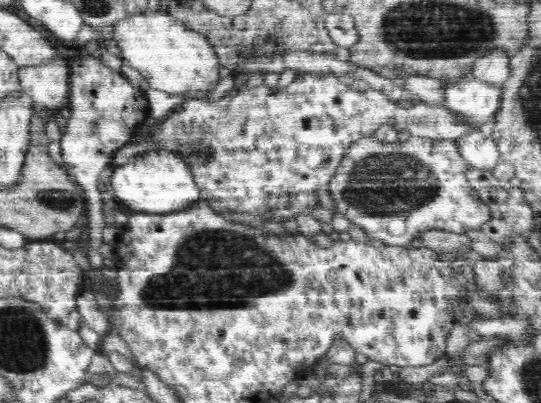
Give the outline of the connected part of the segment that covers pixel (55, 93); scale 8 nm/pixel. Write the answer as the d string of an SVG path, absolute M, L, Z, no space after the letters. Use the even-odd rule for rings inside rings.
M59 56L48 63L21 67L18 72L26 99L43 105L52 114L68 104L69 75L69 64Z

